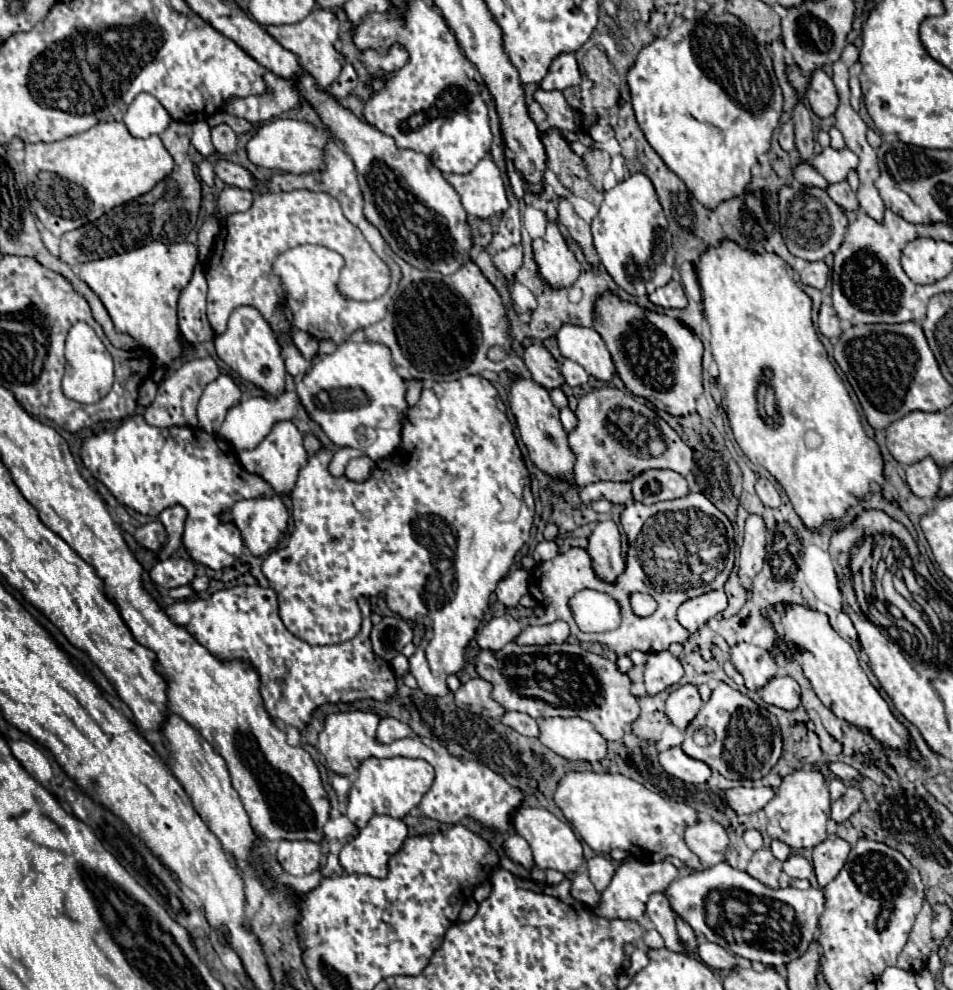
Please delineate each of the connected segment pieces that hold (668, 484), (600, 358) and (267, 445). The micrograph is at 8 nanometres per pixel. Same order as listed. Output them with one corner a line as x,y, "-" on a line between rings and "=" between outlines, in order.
645,470
633,478
633,498
643,504
675,500
689,492
687,482
673,470
=
567,322
557,330
557,346
563,358
581,364
587,374
599,380
611,380
615,366
605,342
593,328
=
279,422
257,448
239,452
239,460
245,470
261,474
275,488
279,496
289,494
289,490
293,490
293,482
297,480
297,470
301,470
301,466
305,466
307,462
307,450
303,448
303,434
295,428
293,422

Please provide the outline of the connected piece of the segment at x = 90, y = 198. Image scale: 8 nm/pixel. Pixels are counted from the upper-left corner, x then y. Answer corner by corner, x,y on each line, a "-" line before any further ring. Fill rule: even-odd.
99,122
67,140
25,146
29,204
41,224
55,236
93,222
103,212
149,192
171,170
173,158
161,138
135,138
123,122
-
71,182
81,188
71,188

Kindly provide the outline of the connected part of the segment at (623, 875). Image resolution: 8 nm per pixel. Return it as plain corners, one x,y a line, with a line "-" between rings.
625,860
611,884
601,892
601,900
599,904
592,909
592,911
599,916
599,918
607,918
607,920
639,920
645,912
645,902
649,898
649,894
657,892
657,890
665,890
681,872
671,864
671,862
657,862
657,864
641,864
637,860

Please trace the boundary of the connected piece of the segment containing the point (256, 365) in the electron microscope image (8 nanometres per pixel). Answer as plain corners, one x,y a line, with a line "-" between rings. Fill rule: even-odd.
239,306
231,312
227,330
215,338
215,350
217,356
235,370
241,378
253,382
255,386
261,386
269,396
277,398
285,388
285,360
281,354
285,340
277,336
277,332
271,328
271,324
263,318
263,314
253,306

